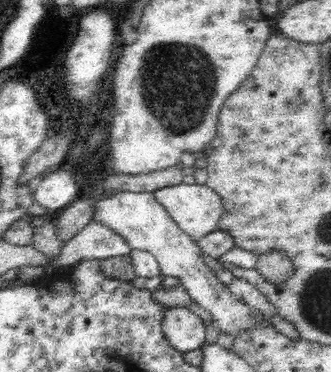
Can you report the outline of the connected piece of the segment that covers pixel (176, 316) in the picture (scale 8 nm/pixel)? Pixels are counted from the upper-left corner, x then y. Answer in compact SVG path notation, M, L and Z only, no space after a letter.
M169 307L161 321L161 332L173 348L182 353L197 350L205 343L203 319L186 307Z

